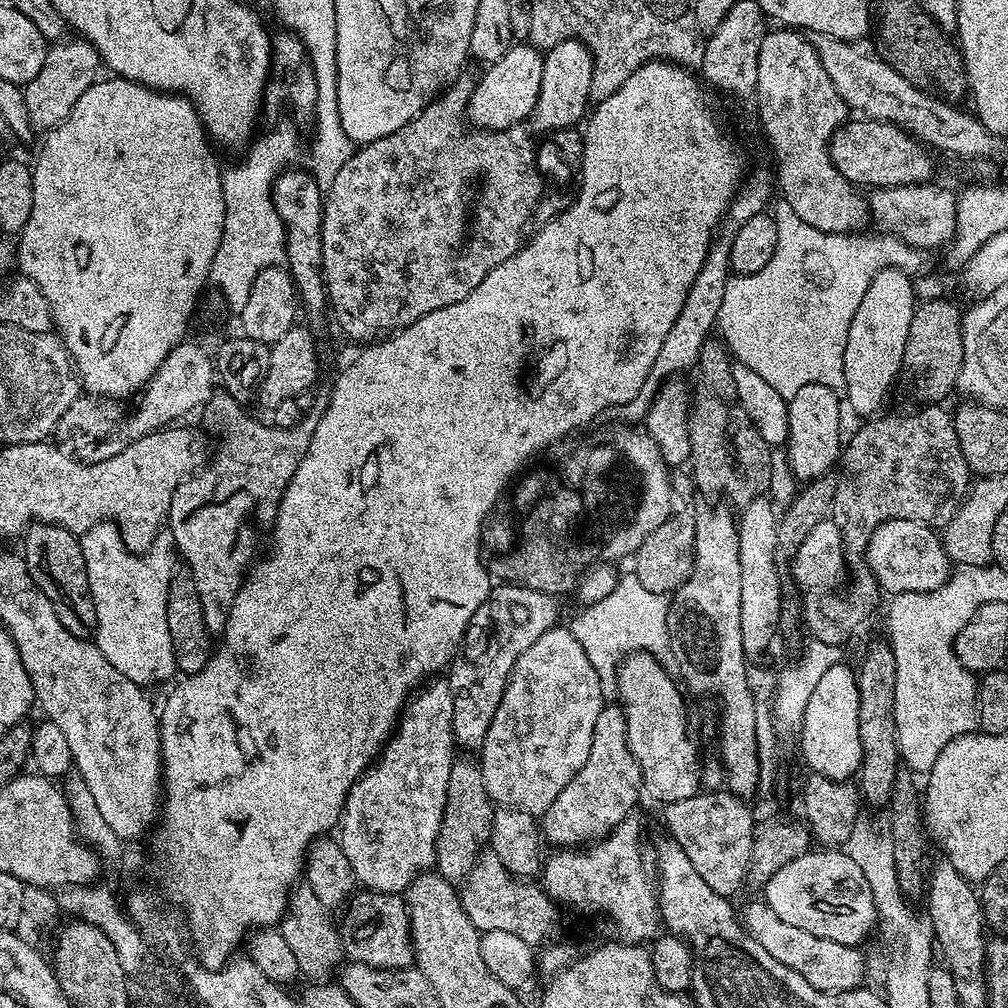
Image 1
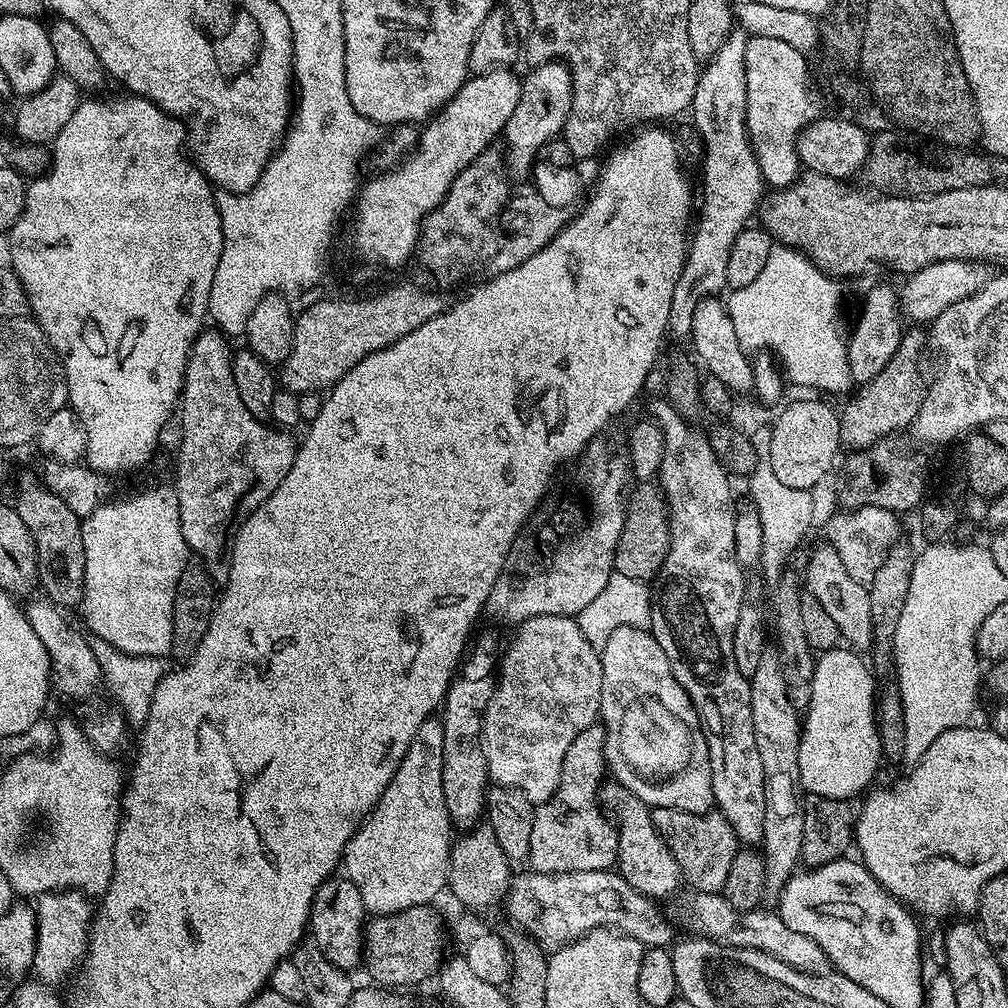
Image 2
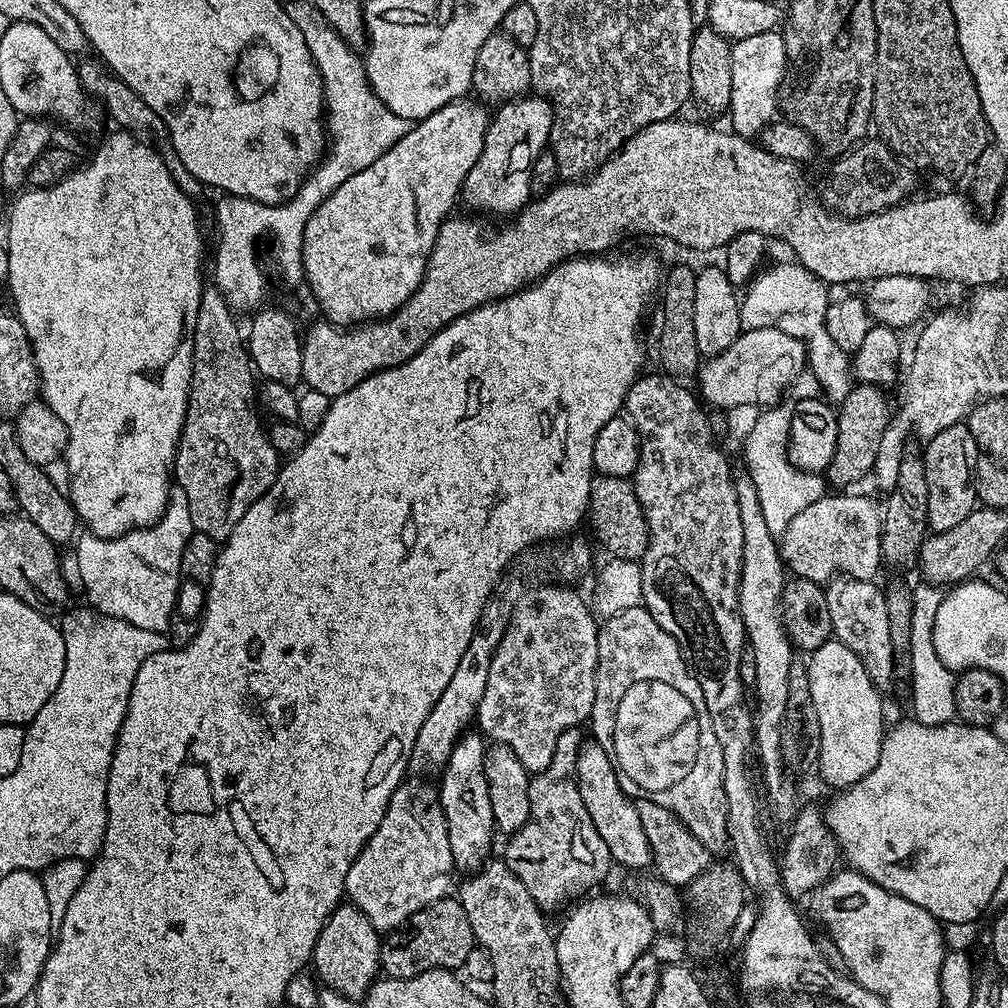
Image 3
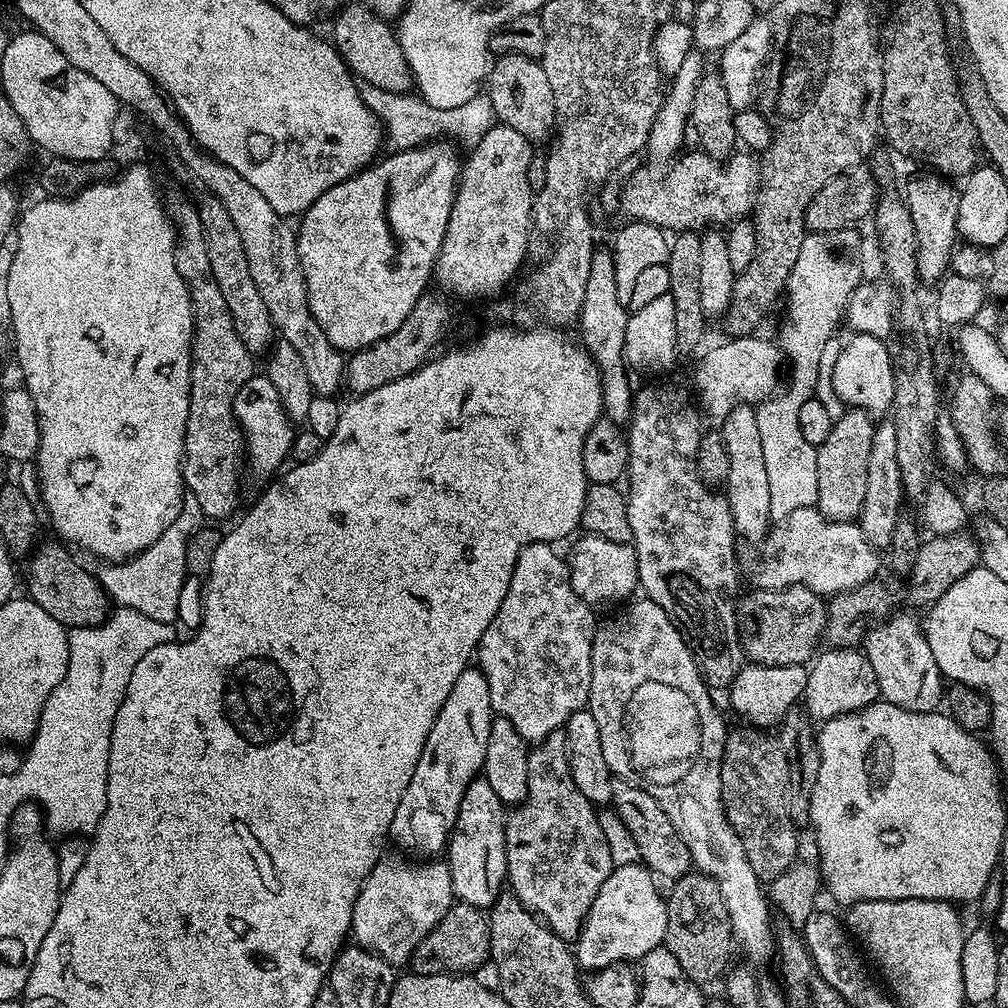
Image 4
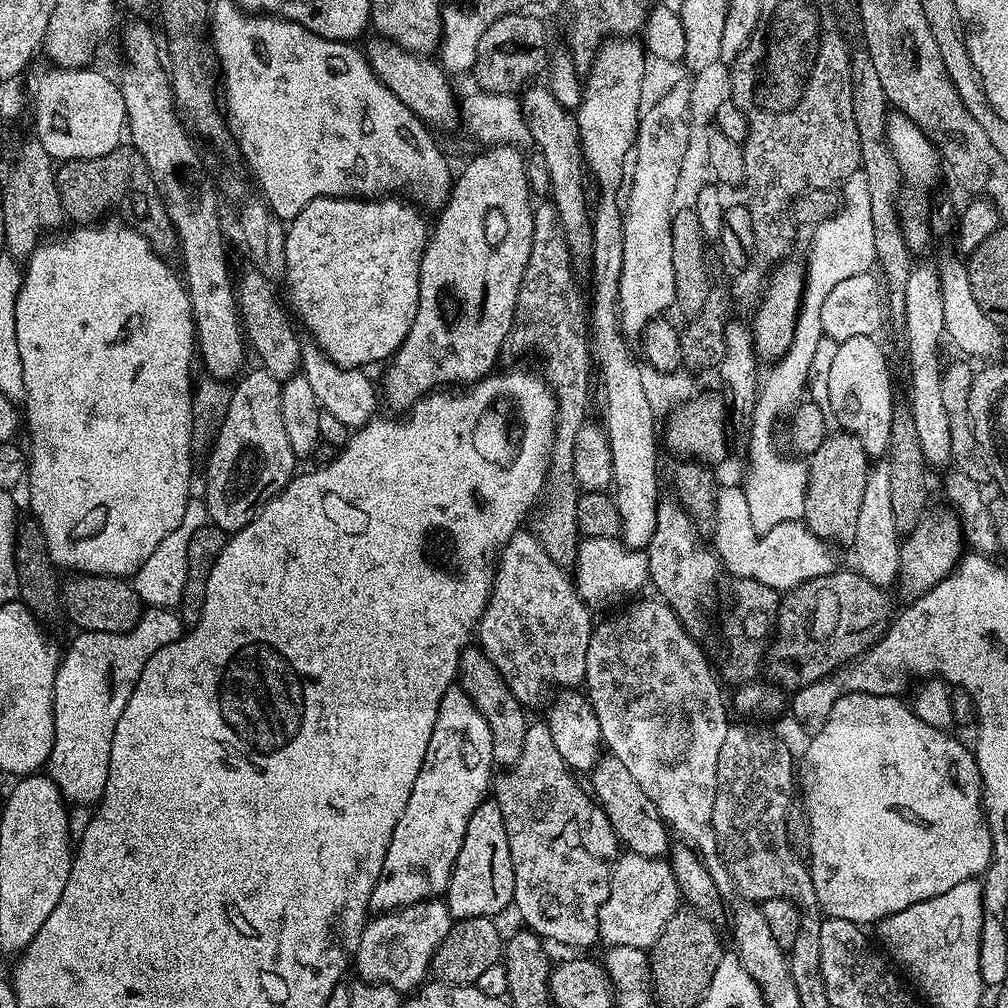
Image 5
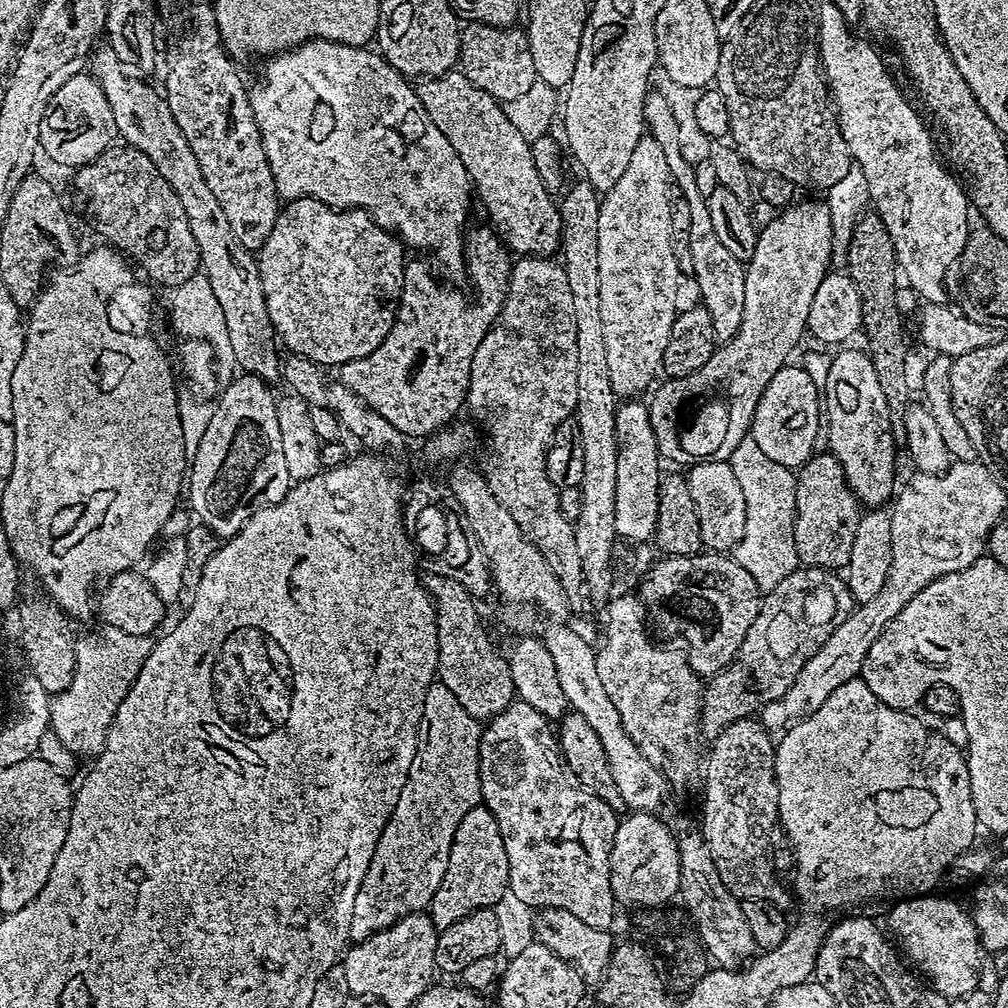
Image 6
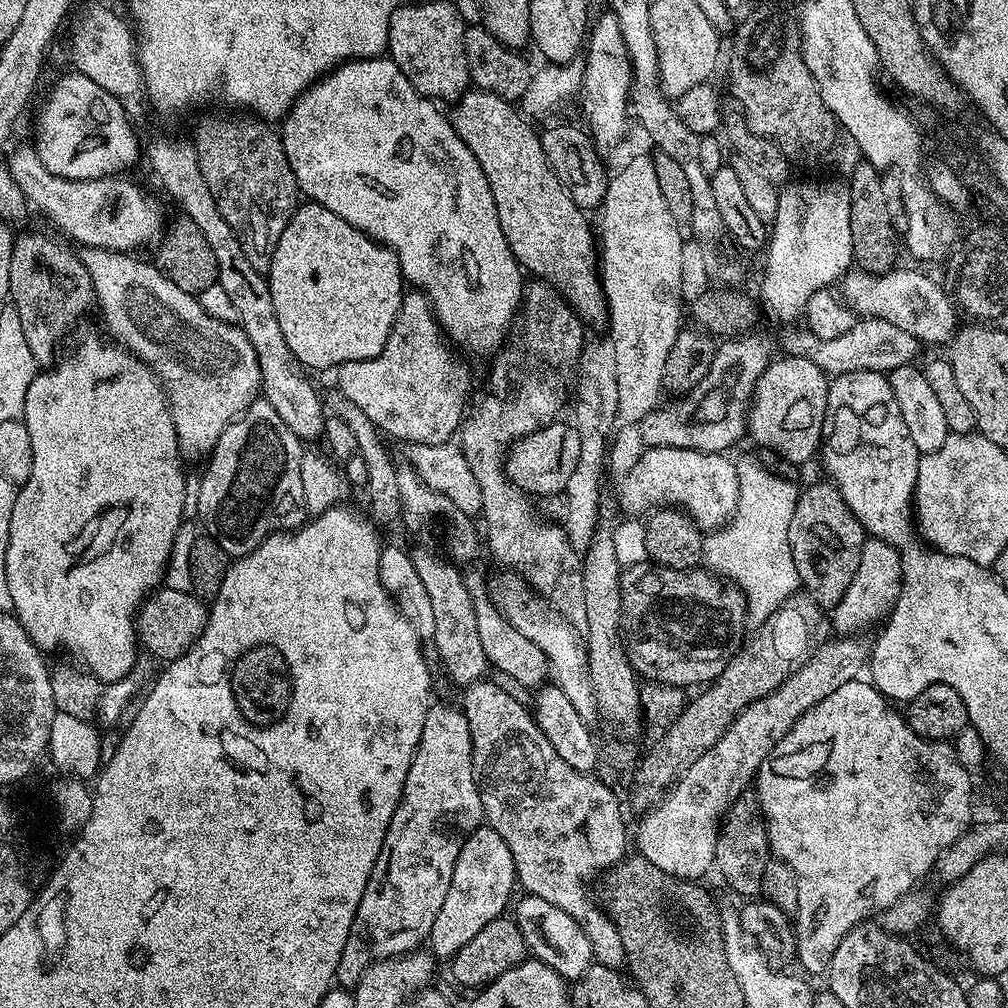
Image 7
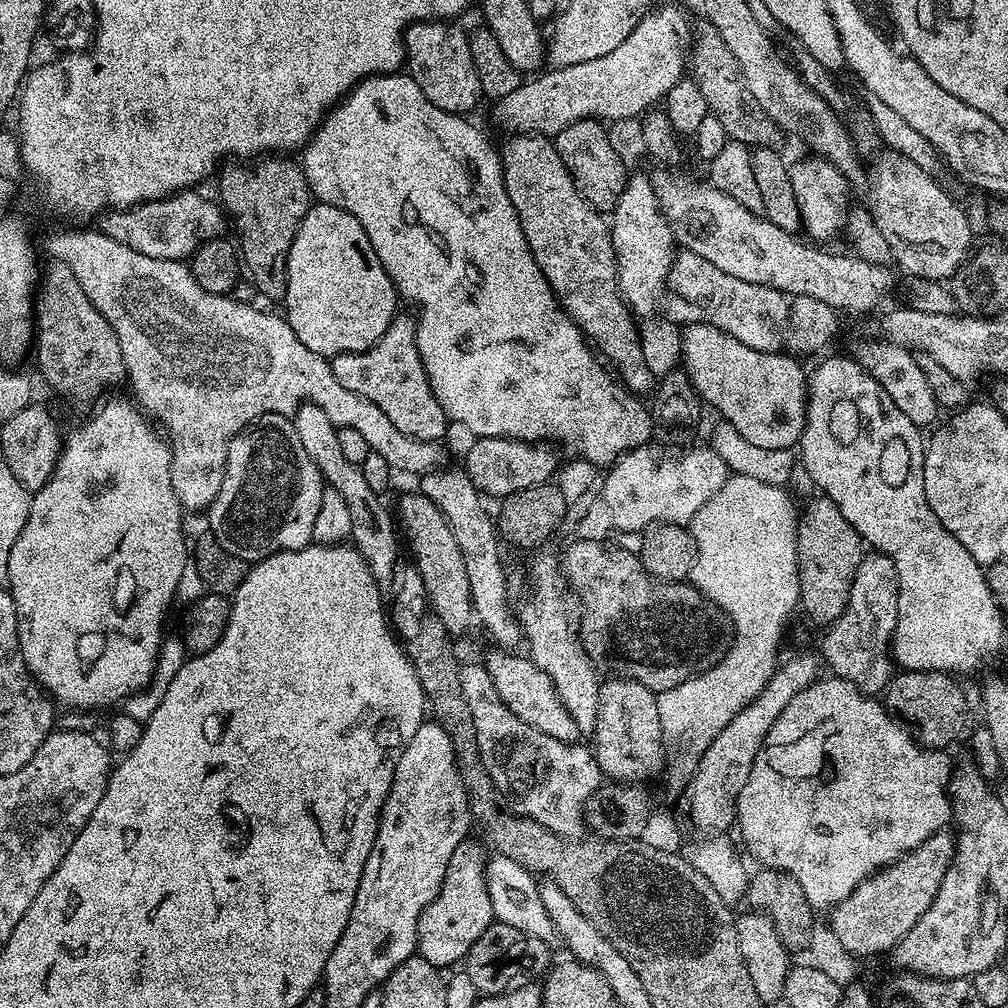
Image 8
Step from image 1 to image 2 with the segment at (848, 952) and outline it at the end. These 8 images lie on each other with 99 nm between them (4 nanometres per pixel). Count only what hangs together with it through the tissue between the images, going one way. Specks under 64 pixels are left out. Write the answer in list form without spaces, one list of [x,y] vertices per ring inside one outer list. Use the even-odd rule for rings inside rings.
[[[696,892],[688,900],[688,920],[696,927],[693,929],[699,935],[706,936],[709,940],[728,944],[732,948],[762,950],[803,972],[823,973],[826,968],[826,957],[818,942],[806,938],[806,934],[790,930],[790,926],[782,922],[779,914],[775,911],[767,912],[766,908],[761,906],[741,910],[719,892]]]

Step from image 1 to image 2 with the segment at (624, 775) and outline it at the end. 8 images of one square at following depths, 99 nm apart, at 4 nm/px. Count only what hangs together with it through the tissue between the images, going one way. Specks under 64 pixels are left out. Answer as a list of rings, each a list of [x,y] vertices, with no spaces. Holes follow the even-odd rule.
[[[597,722],[586,726],[586,730],[574,738],[570,750],[566,750],[566,762],[562,762],[562,778],[554,794],[536,808],[527,858],[531,871],[581,872],[608,870],[615,865],[616,829],[602,811],[598,799],[600,785],[606,780],[605,746],[604,725]]]

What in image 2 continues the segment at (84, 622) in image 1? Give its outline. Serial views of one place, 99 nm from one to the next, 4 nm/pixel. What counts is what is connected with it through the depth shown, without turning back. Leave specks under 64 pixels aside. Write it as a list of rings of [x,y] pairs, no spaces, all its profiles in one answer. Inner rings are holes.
[[[32,472],[21,474],[20,485],[16,488],[14,507],[22,518],[22,522],[26,522],[26,530],[30,530],[34,538],[38,584],[41,589],[44,587],[43,595],[61,609],[76,608],[84,596],[84,571],[86,570],[86,554],[83,552],[82,530],[80,529],[81,517],[76,516],[74,510],[70,510],[70,506],[66,506],[66,502],[58,498],[58,494],[48,489],[48,485],[42,482],[37,473],[35,476]]]

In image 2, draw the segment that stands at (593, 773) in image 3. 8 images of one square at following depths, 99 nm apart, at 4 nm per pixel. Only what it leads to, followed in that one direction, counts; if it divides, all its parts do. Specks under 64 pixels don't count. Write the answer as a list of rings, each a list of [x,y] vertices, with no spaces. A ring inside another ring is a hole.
[[[615,782],[601,784],[598,798],[605,809],[612,810],[610,816],[616,829],[615,867],[620,876],[626,878],[626,882],[630,882],[630,886],[634,886],[634,890],[643,896],[651,896],[657,902],[663,901],[663,896],[670,895],[682,884],[682,877],[670,846],[654,826],[652,809],[643,804],[633,792]]]

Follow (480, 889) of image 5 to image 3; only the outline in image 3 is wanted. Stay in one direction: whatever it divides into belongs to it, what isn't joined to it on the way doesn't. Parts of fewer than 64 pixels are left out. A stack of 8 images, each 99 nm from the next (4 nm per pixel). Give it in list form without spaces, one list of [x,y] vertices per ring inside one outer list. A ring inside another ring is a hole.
[[[469,730],[460,737],[439,773],[438,799],[448,827],[452,863],[464,874],[480,871],[493,855],[492,836],[496,823],[494,810],[490,810],[490,790],[484,773],[485,751],[485,737],[479,731]]]

